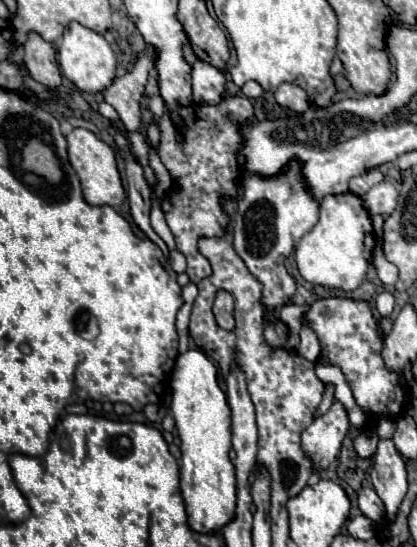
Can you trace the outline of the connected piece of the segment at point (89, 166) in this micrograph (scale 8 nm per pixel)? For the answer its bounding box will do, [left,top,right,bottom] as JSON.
[67,128,125,206]

